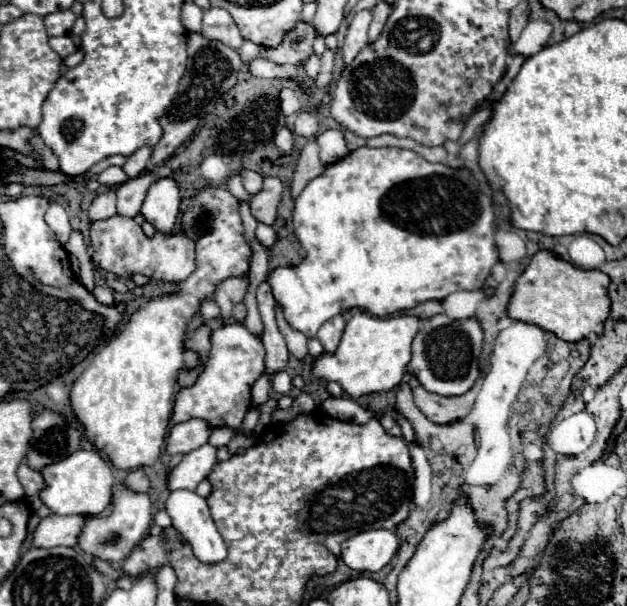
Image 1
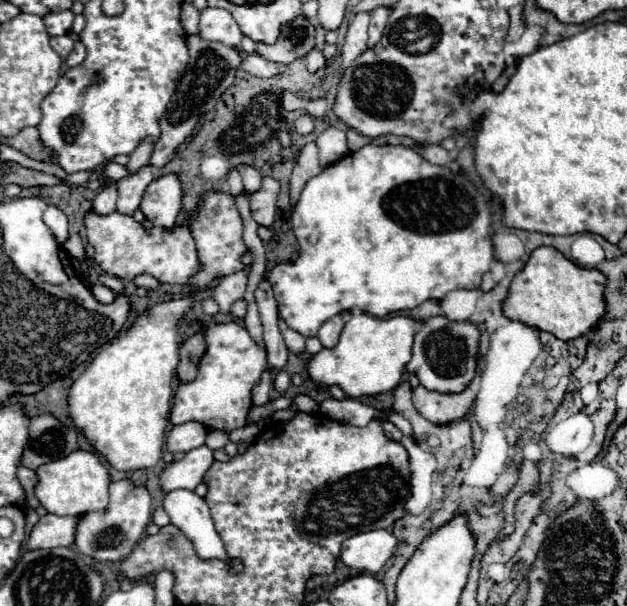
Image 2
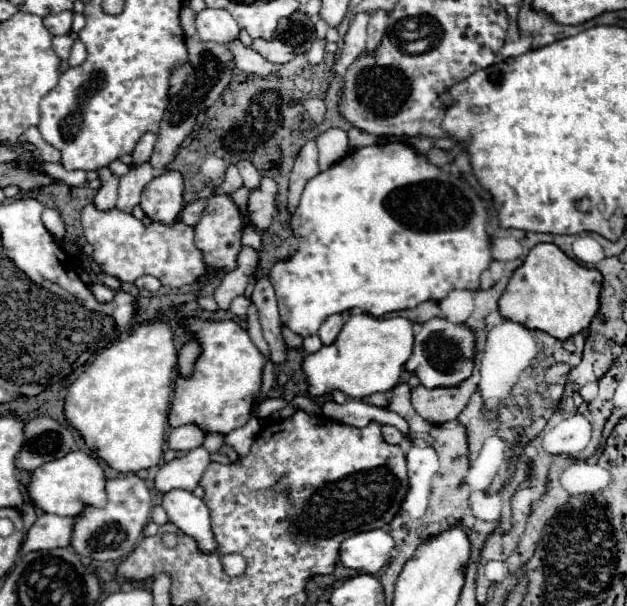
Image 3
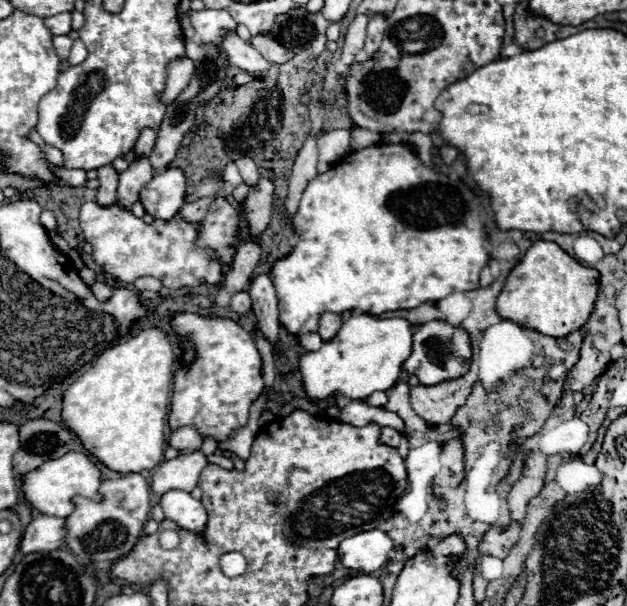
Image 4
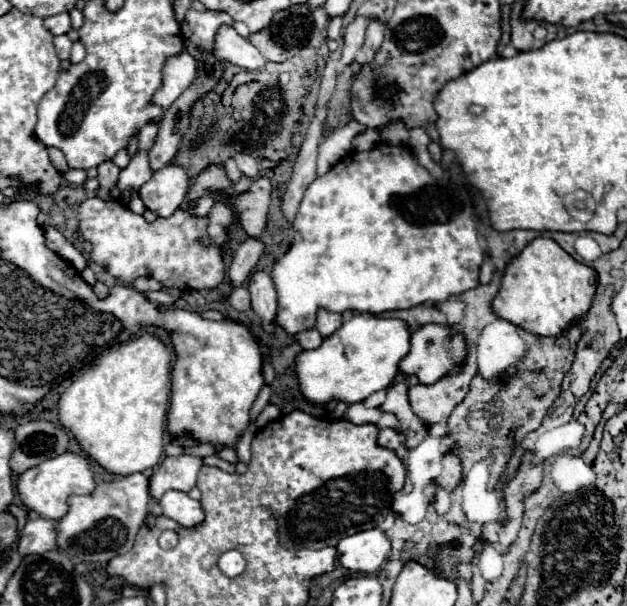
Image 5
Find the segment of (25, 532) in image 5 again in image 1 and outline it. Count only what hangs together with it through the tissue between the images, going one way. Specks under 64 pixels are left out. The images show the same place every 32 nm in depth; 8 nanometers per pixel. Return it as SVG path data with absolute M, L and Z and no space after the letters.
M50 514L40 520L32 534L32 548L54 548L54 546L76 546L80 528L86 516L58 516Z

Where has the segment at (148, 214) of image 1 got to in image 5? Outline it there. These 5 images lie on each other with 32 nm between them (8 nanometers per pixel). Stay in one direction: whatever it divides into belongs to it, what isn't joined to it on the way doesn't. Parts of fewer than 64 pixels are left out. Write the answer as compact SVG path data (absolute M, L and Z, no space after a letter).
M166 164L164 168L152 172L152 178L140 188L140 196L152 212L158 216L170 216L184 204L190 178L182 166Z

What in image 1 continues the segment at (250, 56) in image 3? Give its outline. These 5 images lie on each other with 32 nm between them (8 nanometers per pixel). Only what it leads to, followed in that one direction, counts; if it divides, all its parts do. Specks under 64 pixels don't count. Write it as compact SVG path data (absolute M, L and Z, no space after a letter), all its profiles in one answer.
M254 58L250 64L246 64L246 70L258 78L290 78L294 76L294 66L290 64L274 64L264 58Z

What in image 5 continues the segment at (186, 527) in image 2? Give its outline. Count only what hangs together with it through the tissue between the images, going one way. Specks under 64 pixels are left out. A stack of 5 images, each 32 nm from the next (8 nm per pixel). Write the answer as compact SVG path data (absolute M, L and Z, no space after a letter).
M168 490L160 498L162 514L176 520L180 526L196 526L204 520L204 512L198 500L192 500L186 492Z

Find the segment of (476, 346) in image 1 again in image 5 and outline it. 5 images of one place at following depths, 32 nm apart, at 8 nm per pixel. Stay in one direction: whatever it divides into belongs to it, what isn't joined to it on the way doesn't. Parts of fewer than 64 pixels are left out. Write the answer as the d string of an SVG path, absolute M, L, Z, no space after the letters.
M426 324L410 334L410 352L400 360L398 368L402 374L416 374L420 384L434 384L446 376L454 366L462 364L466 356L466 344L462 334L454 334L448 326Z

